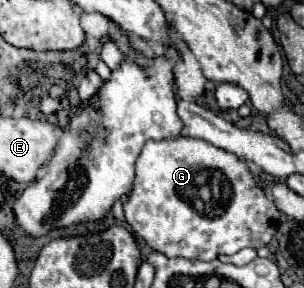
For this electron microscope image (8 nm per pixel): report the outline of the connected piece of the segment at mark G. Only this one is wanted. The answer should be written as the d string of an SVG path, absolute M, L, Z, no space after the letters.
M176 137L162 141L148 141L136 161L136 181L124 203L126 223L136 237L144 239L154 251L168 257L212 261L218 255L232 255L244 247L260 249L276 235L282 213L276 209L272 197L256 187L256 175L250 173L248 163L234 153L222 151L206 141Z

